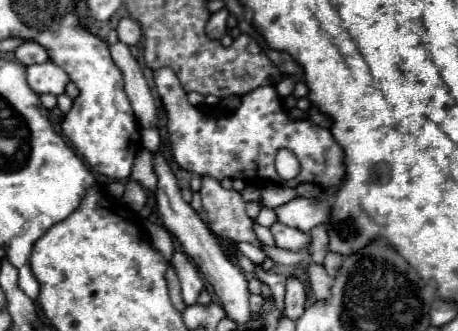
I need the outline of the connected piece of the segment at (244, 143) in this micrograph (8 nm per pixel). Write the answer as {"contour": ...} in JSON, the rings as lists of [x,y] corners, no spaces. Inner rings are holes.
{"contour":[[[170,68],[154,72],[156,90],[168,114],[168,138],[174,160],[188,172],[200,176],[244,178],[250,182],[274,182],[294,188],[300,182],[312,182],[320,188],[336,188],[344,178],[344,154],[330,130],[309,119],[293,119],[282,108],[274,86],[260,86],[242,94],[242,104],[236,112],[218,118],[206,116],[200,108],[192,106],[182,90],[176,74]],[[280,148],[288,148],[300,162],[300,174],[294,180],[282,180],[274,170],[274,156]]]}

